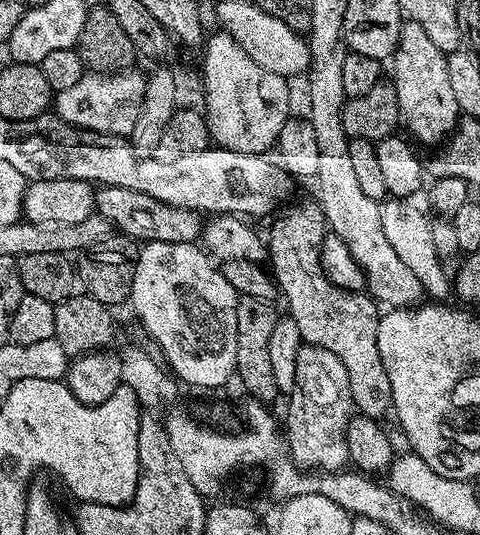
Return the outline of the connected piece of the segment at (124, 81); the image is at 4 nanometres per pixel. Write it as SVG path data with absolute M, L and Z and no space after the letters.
M136 70L121 72L88 71L70 90L54 93L53 112L66 124L78 128L88 128L110 136L130 137L137 122L137 114L143 105L143 95L147 89L147 76Z

